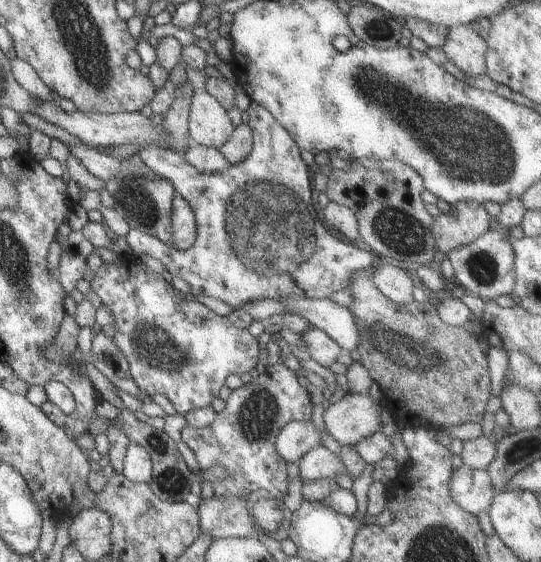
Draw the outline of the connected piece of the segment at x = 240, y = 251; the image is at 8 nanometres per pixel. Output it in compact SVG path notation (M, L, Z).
M250 102L246 107L247 127L252 142L250 153L239 163L230 164L218 173L198 173L190 167L181 153L162 149L153 144L138 148L138 157L156 175L165 178L179 197L186 201L196 223L194 243L186 250L175 250L156 237L140 233L131 228L124 239L133 253L148 255L158 260L168 271L167 277L182 279L189 285L189 295L211 297L229 305L232 311L258 299L277 301L282 297L306 297L308 299L329 298L332 293L345 288L357 273L369 272L376 264L375 255L361 249L355 243L340 236L332 237L321 222L311 203L308 169L300 159L300 150L266 109Z

